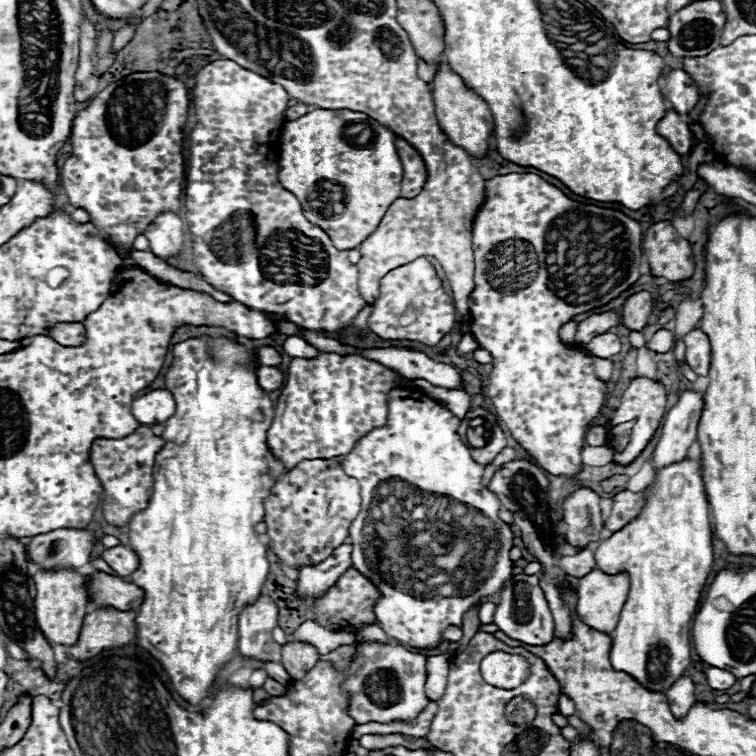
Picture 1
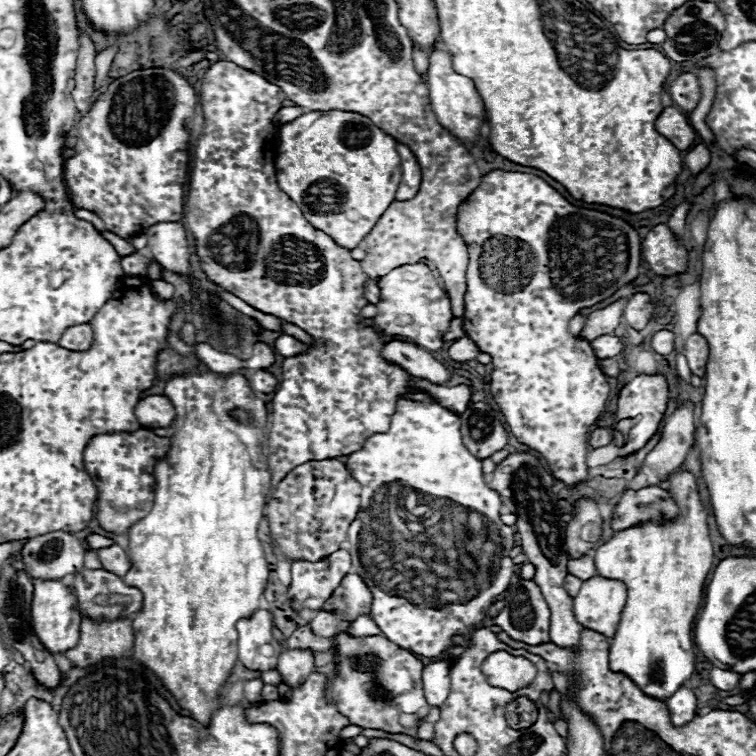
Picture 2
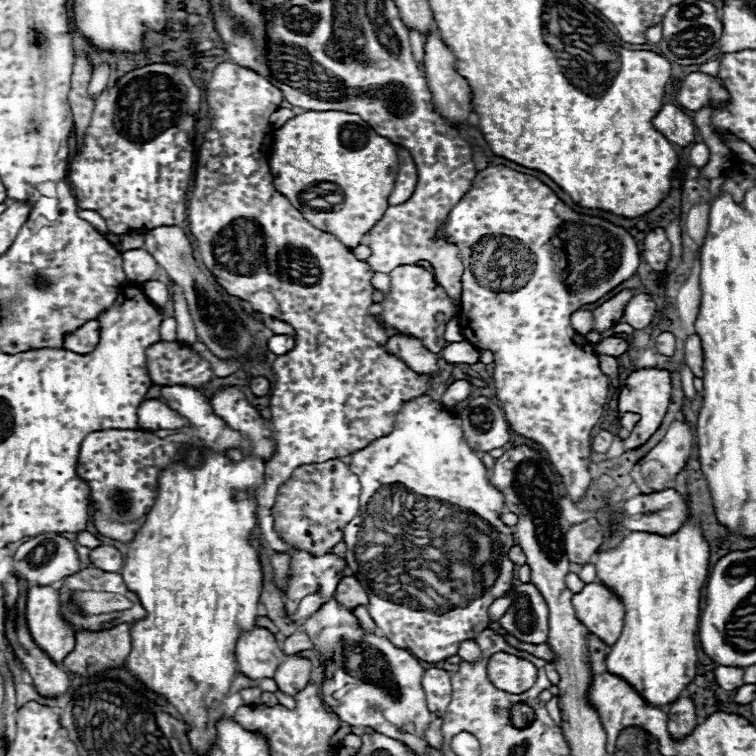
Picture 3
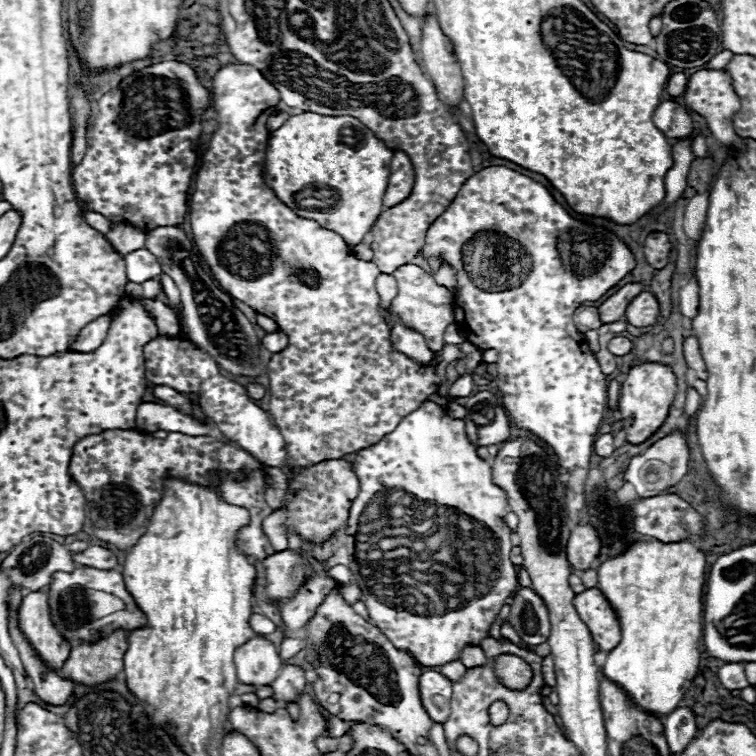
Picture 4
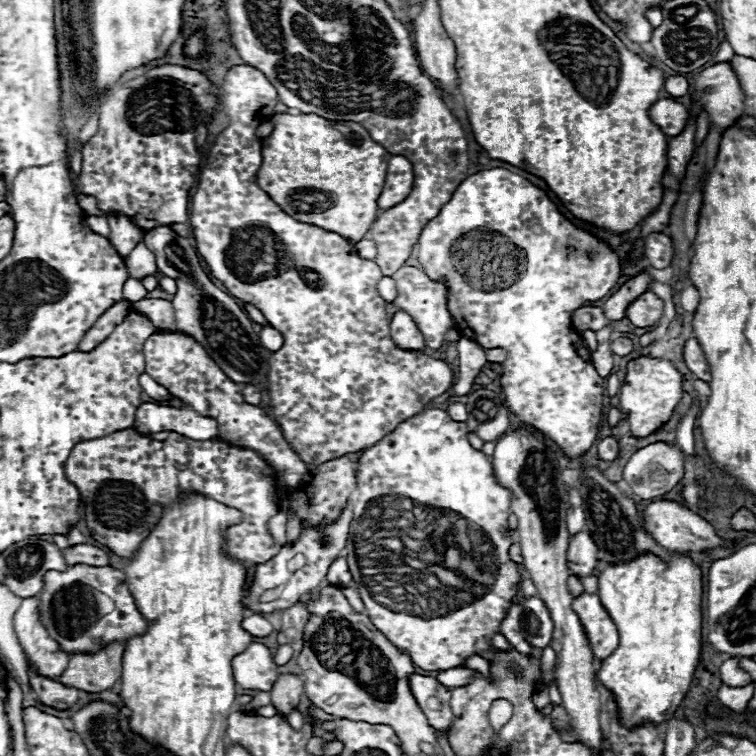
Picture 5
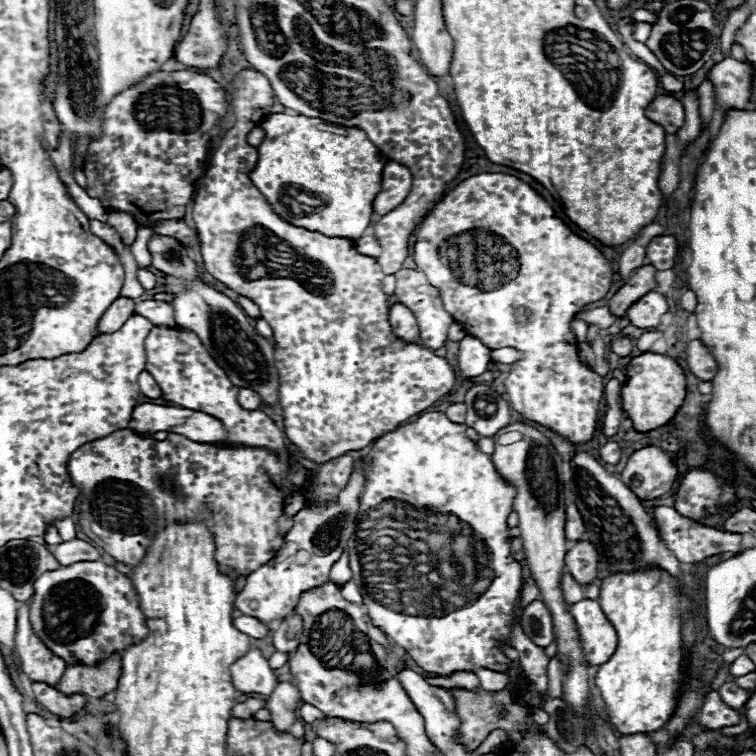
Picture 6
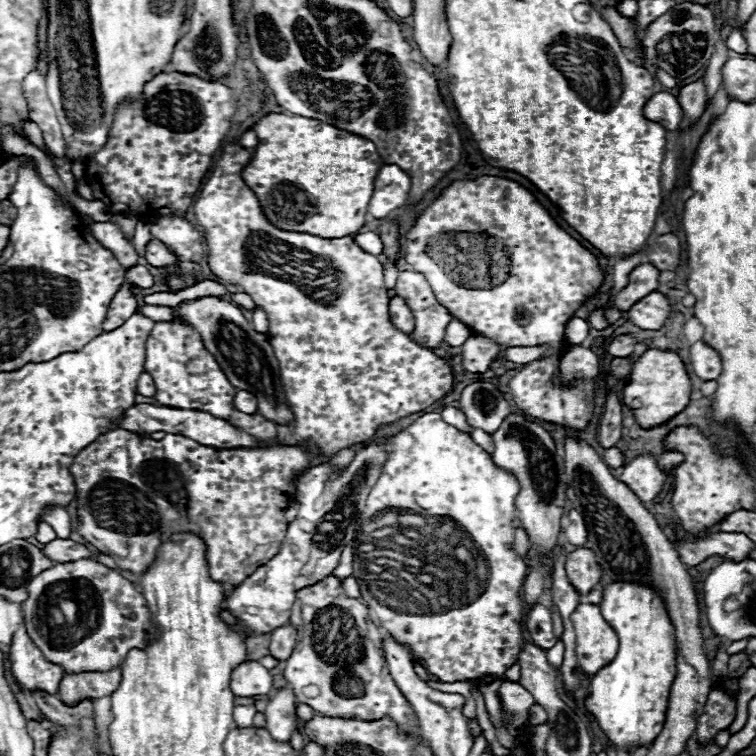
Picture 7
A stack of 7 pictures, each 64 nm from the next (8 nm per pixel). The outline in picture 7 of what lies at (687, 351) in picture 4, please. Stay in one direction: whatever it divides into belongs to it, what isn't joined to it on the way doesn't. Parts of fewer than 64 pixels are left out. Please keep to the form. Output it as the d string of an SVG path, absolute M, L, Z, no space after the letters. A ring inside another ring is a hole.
M696 342L690 346L690 360L696 376L702 380L716 380L722 372L722 360L718 352L704 342Z

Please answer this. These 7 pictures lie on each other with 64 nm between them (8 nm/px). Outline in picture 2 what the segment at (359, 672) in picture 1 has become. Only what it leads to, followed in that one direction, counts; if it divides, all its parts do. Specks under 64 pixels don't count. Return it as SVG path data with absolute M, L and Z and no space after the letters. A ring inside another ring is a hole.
M336 610L334 612L318 612L308 622L310 630L316 636L322 636L322 638L336 636L336 640L334 640L336 676L330 680L328 696L332 698L332 702L338 704L338 712L342 716L346 716L348 722L354 724L354 726L384 730L388 734L406 734L406 736L416 738L418 726L422 724L422 720L430 712L430 706L428 706L428 702L424 698L424 690L422 690L422 668L424 668L424 664L410 650L392 644L384 636L352 636L348 632L348 628L342 626L342 624L346 624L346 622L342 620L340 612L336 612Z

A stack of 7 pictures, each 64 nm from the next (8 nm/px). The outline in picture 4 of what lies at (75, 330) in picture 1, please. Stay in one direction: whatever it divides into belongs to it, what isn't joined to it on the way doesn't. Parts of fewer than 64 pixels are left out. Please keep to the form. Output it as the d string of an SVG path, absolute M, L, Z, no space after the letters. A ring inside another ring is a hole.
M114 310L106 316L100 316L98 320L94 320L92 324L88 324L80 334L78 334L78 338L76 338L76 342L72 344L72 350L74 352L92 352L92 350L96 350L102 342L104 342L104 338L106 338L106 332L108 332L108 326L110 326L110 322L112 322L112 314L114 314Z

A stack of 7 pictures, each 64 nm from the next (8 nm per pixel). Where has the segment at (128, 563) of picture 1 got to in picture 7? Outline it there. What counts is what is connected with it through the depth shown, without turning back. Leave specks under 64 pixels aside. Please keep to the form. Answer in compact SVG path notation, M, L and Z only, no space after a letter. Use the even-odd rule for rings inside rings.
M56 538L48 544L44 544L44 554L52 556L52 560L56 560L56 562L74 562L74 560L92 556L92 552L86 546L76 544L72 540L64 540L64 538Z

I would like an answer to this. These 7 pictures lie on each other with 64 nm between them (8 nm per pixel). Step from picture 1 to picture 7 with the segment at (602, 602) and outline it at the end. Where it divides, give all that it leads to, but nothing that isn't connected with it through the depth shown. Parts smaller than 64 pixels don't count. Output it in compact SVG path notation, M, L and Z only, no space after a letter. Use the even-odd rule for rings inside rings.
M578 604L572 612L576 632L576 660L580 672L594 676L600 668L608 666L618 652L618 636L602 618L600 606Z

